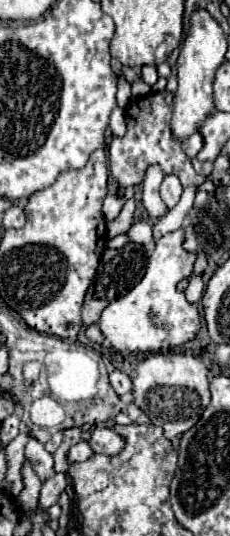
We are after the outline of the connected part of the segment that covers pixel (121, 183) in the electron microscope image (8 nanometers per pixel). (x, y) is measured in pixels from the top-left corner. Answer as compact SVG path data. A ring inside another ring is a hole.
M150 93L146 97L132 99L126 107L126 135L114 137L108 145L108 161L110 161L110 177L116 183L120 191L132 189L144 181L144 173L150 165L160 165L160 169L168 175L178 175L180 183L184 187L194 185L198 187L202 183L202 177L194 171L190 159L180 147L180 141L174 137L170 129L170 117L172 117L172 93Z

